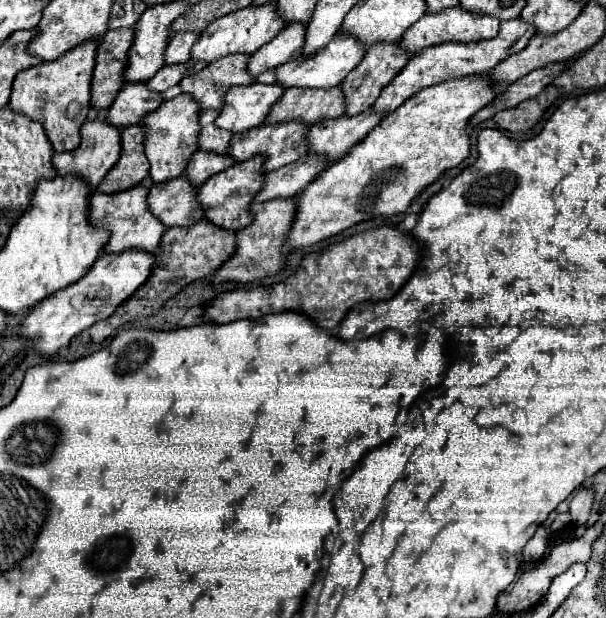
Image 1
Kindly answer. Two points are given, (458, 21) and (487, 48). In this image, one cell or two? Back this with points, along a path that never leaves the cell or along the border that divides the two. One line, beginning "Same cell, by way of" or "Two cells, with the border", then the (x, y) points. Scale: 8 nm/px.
Two cells, with the border (414, 54), (425, 50), (427, 47), (437, 46), (446, 42), (470, 43), (480, 41), (481, 39), (492, 39), (499, 32), (500, 21)

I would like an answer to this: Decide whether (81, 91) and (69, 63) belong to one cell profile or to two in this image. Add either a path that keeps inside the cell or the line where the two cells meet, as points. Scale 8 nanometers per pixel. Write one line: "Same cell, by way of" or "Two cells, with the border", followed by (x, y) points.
Same cell, by way of (77, 88)

